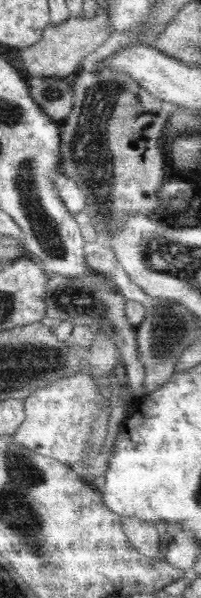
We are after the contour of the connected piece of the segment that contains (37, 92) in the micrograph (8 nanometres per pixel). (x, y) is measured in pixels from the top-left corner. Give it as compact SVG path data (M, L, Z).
M36 77L29 83L29 91L31 97L51 119L61 122L71 114L76 98L71 84L63 80L53 80L53 77L47 77L47 80Z

